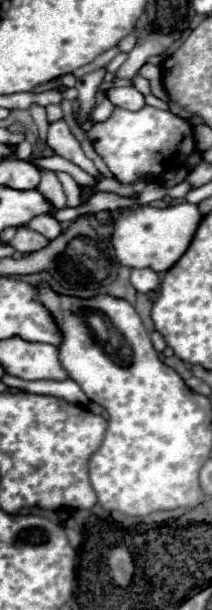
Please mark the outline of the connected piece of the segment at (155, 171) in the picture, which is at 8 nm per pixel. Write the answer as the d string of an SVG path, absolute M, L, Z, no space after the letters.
M144 106L136 112L114 108L108 120L92 124L88 138L92 140L96 154L102 156L104 164L122 184L132 184L138 180L158 182L168 170L168 164L170 168L180 166L196 150L194 128L168 110L158 110L152 106Z

